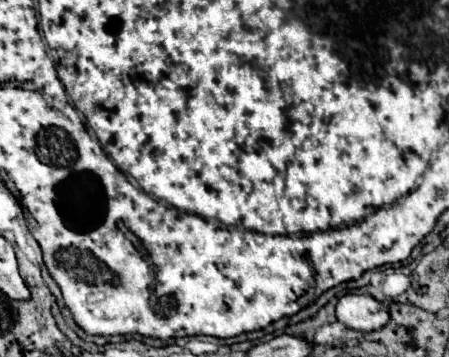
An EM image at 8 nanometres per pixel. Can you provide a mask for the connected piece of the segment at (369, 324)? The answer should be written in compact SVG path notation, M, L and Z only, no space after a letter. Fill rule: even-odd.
M346 294L336 304L336 318L346 328L360 330L360 332L372 332L372 330L382 328L390 320L390 314L382 306L382 302L374 300L372 296Z

